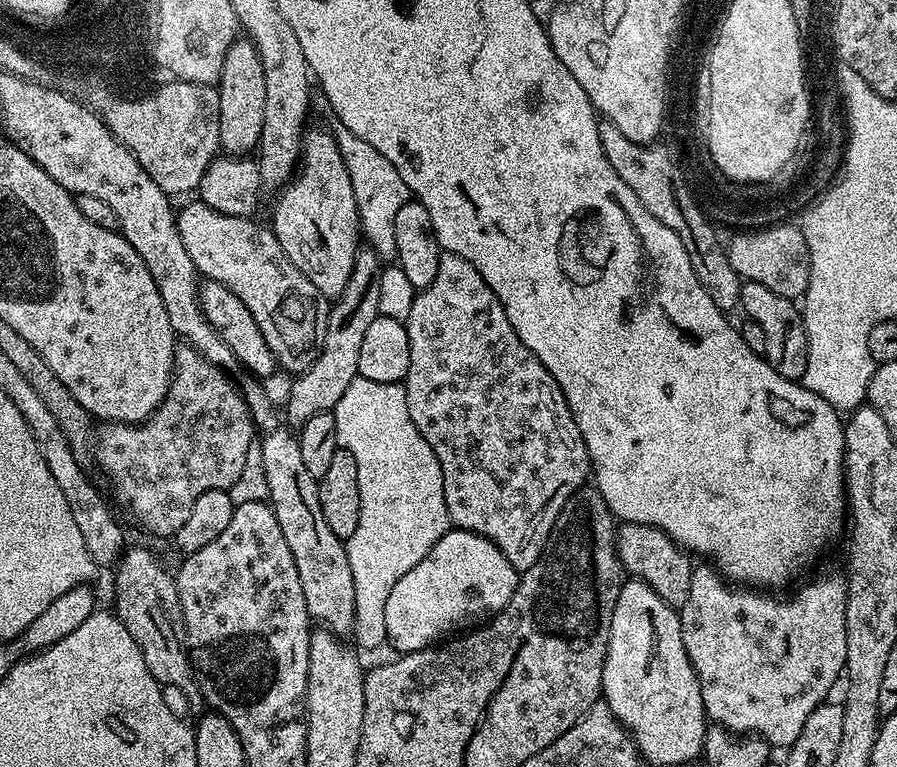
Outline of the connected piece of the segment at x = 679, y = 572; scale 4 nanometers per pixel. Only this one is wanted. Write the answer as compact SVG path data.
M628 522L623 526L625 528L618 532L619 563L623 567L625 564L636 578L655 586L673 601L686 599L696 584L696 572L692 569L693 557L662 528L639 522Z

